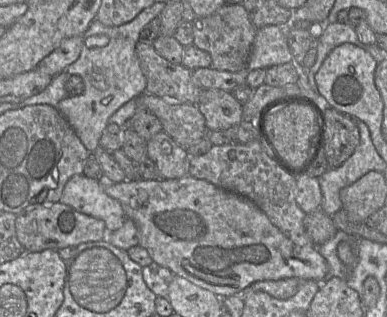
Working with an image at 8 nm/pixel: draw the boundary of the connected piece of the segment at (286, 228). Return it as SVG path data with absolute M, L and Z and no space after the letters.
M260 135L252 142L213 145L200 156L189 157L189 175L253 201L284 235L295 244L313 244L304 228L306 213L296 202L296 178L282 170L265 152Z

